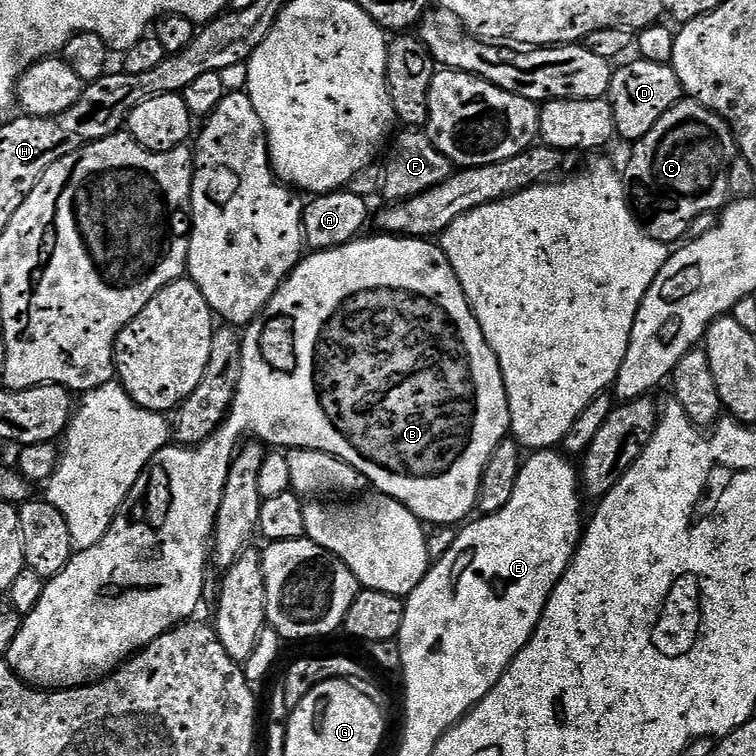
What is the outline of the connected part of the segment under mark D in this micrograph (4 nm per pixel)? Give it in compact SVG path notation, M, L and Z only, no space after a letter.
M633 59L633 64L625 68L617 67L612 74L612 84L608 88L607 99L614 110L616 136L619 139L635 142L650 134L652 127L685 95L683 86L678 82L678 74L671 64L659 64L649 60Z

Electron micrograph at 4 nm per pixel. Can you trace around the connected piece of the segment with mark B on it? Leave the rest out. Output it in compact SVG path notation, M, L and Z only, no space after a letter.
M399 234L375 235L369 240L357 238L334 250L305 255L274 293L263 313L247 325L243 333L242 378L238 378L236 397L223 426L201 444L163 448L148 463L144 475L132 487L127 505L120 509L110 530L106 530L106 534L94 546L84 552L76 552L71 562L45 583L42 598L38 598L38 606L34 606L29 616L23 617L18 634L11 637L7 645L9 648L6 659L24 683L41 690L83 688L86 684L103 680L137 652L143 652L162 634L197 615L196 607L204 600L204 567L209 567L210 564L210 541L212 533L216 531L216 515L218 508L222 506L222 494L226 490L232 458L245 438L253 436L261 444L276 450L309 448L336 456L362 473L379 495L389 496L399 504L404 504L425 525L456 526L473 515L471 512L476 508L486 462L490 462L490 454L494 454L498 442L502 442L509 435L512 426L506 386L502 370L498 366L498 358L494 350L490 350L490 342L486 342L486 334L482 334L482 326L473 314L470 302L439 243Z

